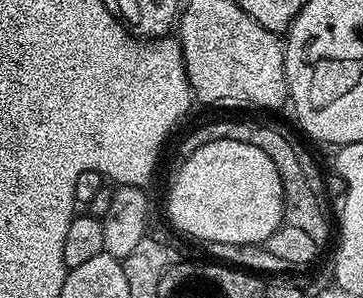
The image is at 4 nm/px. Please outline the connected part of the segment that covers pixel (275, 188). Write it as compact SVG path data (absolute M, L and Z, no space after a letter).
M215 139L203 143L203 147L199 147L199 151L195 151L180 163L182 164L181 170L178 171L177 178L174 179L173 186L169 189L169 219L167 217L167 221L174 230L177 228L179 232L194 237L200 243L214 241L215 243L260 246L275 230L281 228L284 218L283 183L280 181L279 171L275 167L275 163L271 163L271 158L267 156L267 151L263 151L259 147L251 147L251 143L239 143L239 139Z

